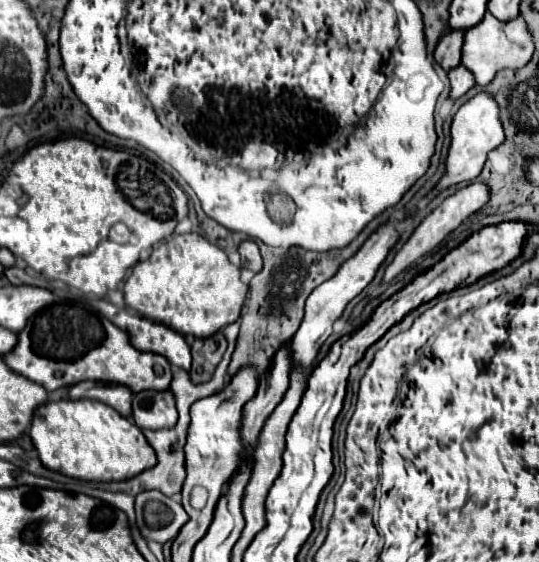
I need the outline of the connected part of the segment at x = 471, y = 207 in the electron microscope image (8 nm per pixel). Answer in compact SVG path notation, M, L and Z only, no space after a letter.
M471 183L471 185L463 187L463 189L459 189L457 193L453 193L451 197L447 197L431 215L427 215L427 217L423 219L423 223L413 231L413 235L409 237L409 241L397 251L395 259L385 267L385 275L383 275L381 285L389 283L389 281L395 279L401 271L405 271L409 265L413 265L417 259L421 259L423 255L427 255L429 251L433 251L451 231L455 231L469 215L473 215L475 211L479 211L479 209L489 201L489 195L487 195L487 193L489 193L489 189L485 189L485 185L481 185L481 183Z

